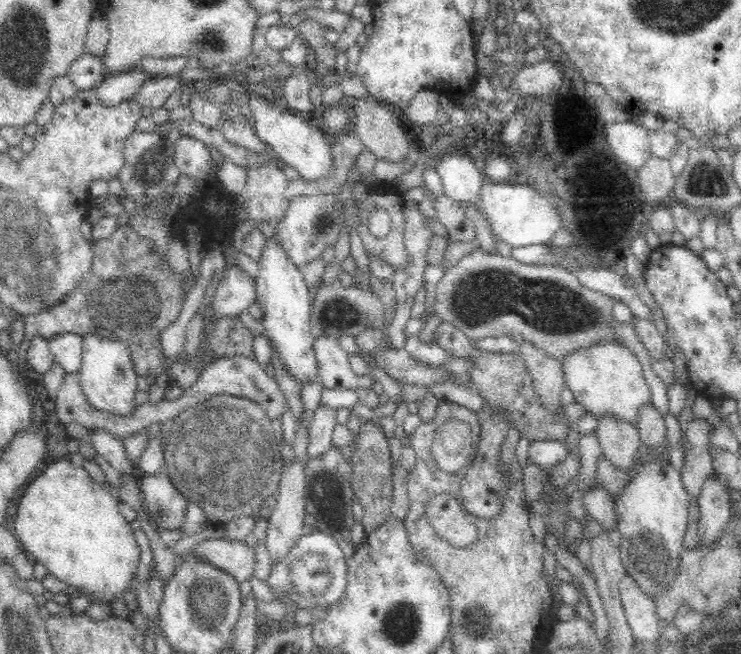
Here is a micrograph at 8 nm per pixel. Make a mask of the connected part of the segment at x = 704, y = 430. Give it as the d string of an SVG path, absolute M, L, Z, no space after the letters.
M704 418L693 419L686 426L685 434L688 442L690 442L690 450L686 451L684 467L679 473L690 500L696 500L702 484L714 475L709 445L711 428L712 425Z

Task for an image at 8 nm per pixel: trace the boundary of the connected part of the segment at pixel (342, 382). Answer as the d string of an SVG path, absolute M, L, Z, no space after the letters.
M318 336L313 347L324 389L358 390L358 376L350 368L349 354L340 347L337 337Z

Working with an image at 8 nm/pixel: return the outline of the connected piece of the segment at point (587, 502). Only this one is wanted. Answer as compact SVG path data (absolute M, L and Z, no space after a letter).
M602 487L585 492L581 500L587 517L597 520L606 532L617 528L615 503Z

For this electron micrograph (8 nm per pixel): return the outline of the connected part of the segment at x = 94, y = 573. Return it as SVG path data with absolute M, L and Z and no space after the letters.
M65 457L56 460L48 469L25 488L17 508L14 535L22 551L35 563L43 564L52 576L75 588L90 602L111 605L132 586L140 564L140 548L131 525L118 509L120 500L113 491L95 482L86 470L74 468Z

